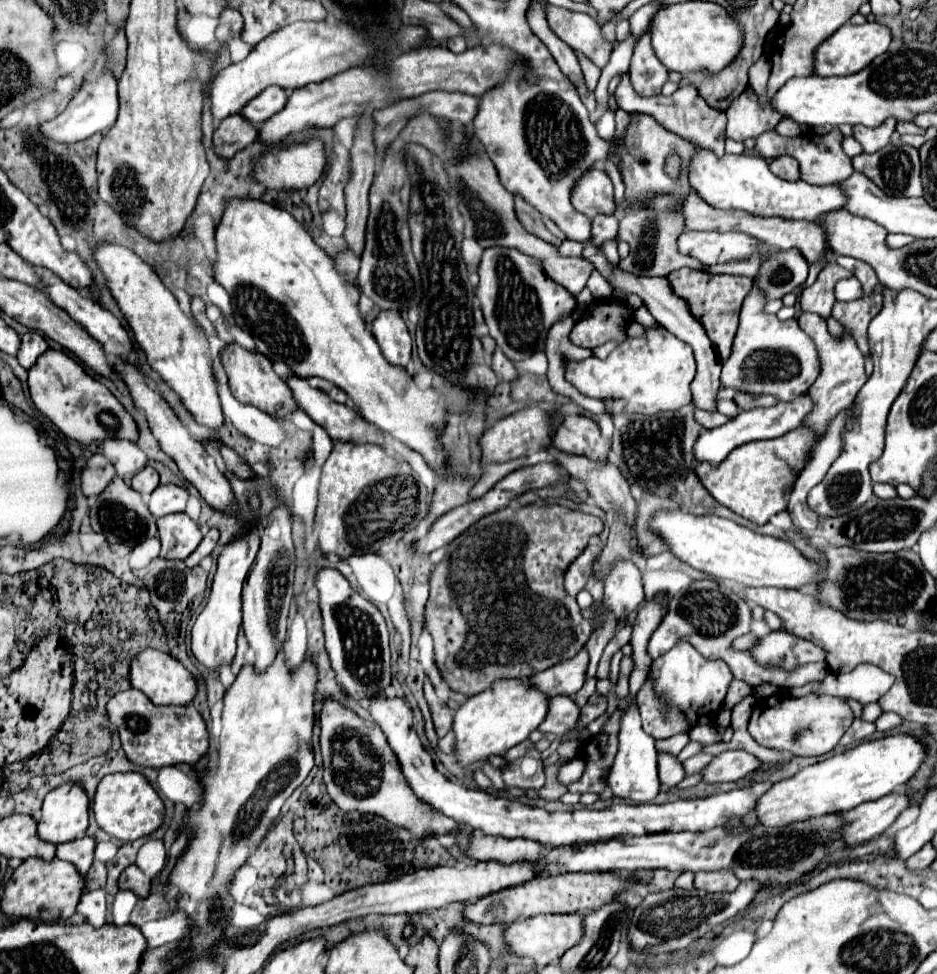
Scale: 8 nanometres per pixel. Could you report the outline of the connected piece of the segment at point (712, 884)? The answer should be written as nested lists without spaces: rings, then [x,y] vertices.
[[[698,872],[694,876],[694,888],[706,892],[734,892],[738,880],[732,872]]]

